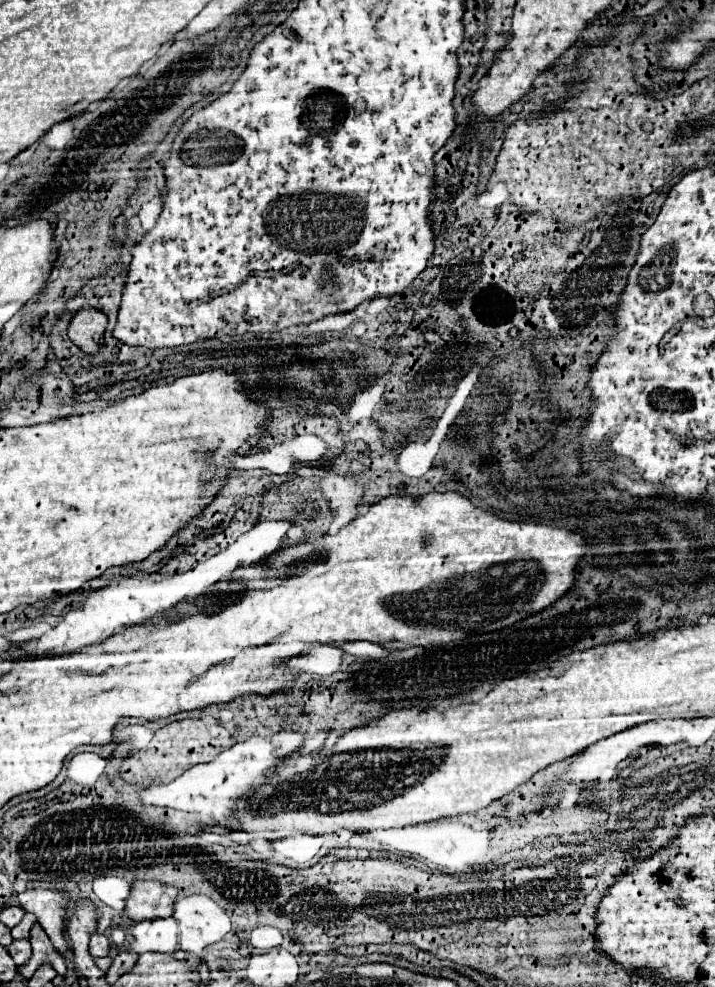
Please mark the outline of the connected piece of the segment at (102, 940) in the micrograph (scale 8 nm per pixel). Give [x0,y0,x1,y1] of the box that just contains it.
[90,935,110,957]

